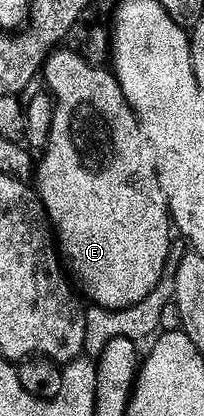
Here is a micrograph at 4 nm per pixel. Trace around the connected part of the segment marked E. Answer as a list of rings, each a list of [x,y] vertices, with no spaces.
[[[56,50],[45,64],[45,79],[46,75],[48,87],[46,90],[55,101],[55,116],[51,136],[42,152],[42,155],[44,154],[43,163],[41,159],[37,167],[37,180],[39,179],[37,190],[39,198],[43,200],[43,208],[47,211],[47,218],[51,220],[51,226],[57,236],[58,250],[61,252],[74,282],[78,284],[82,294],[88,300],[91,298],[90,302],[94,306],[104,307],[110,311],[120,311],[126,307],[132,307],[145,301],[145,297],[149,297],[149,293],[153,293],[153,289],[157,289],[157,285],[163,280],[164,275],[168,274],[167,262],[171,259],[171,235],[173,236],[171,210],[167,208],[167,198],[159,180],[159,162],[155,156],[155,150],[153,145],[149,145],[143,127],[139,124],[134,109],[129,105],[119,80],[106,66],[93,66],[78,50],[77,52]]]

